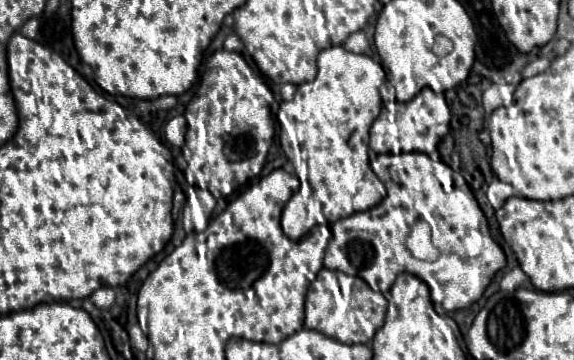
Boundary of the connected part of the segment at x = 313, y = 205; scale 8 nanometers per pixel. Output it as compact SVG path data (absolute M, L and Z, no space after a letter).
M341 45L323 49L317 57L317 67L319 73L315 81L299 85L293 101L283 101L277 112L277 120L281 127L280 149L293 163L295 175L300 181L299 191L287 201L281 217L281 227L289 239L301 239L309 233L311 227L328 224L328 221L335 223L337 219L349 217L355 211L373 207L385 197L385 185L371 171L368 147L371 123L381 111L379 87L385 81L383 67L367 55L355 55Z

